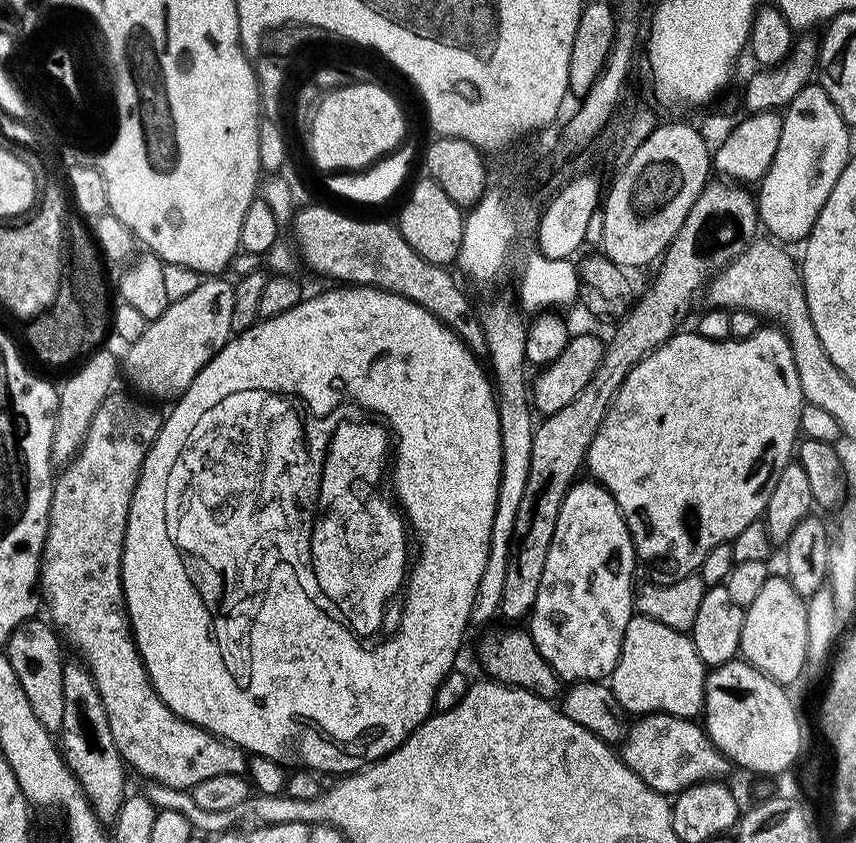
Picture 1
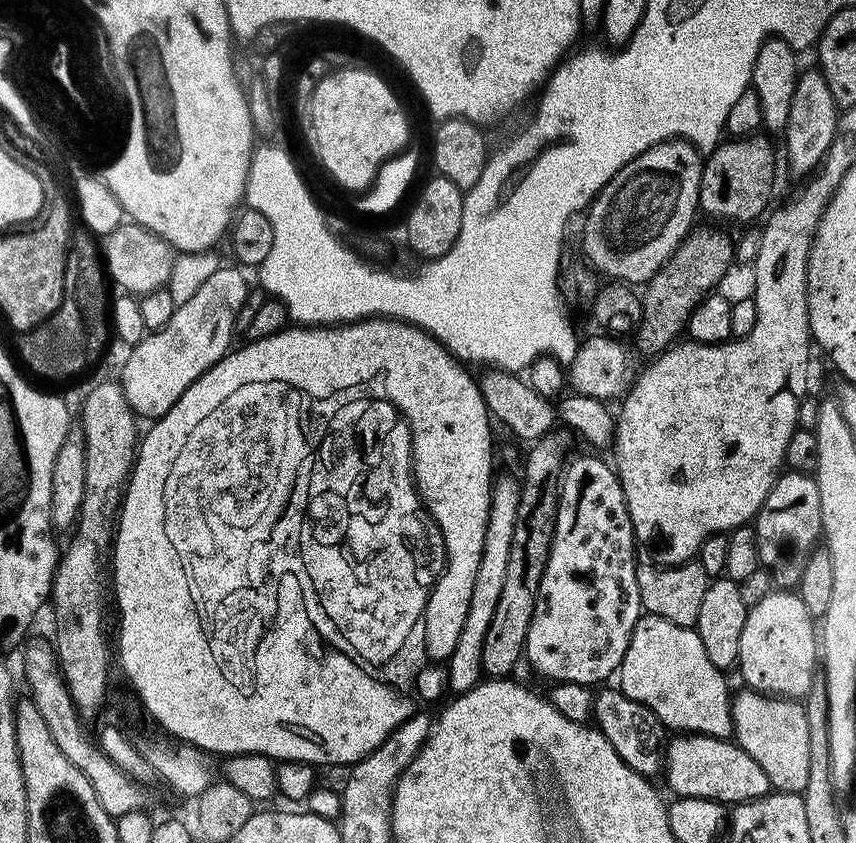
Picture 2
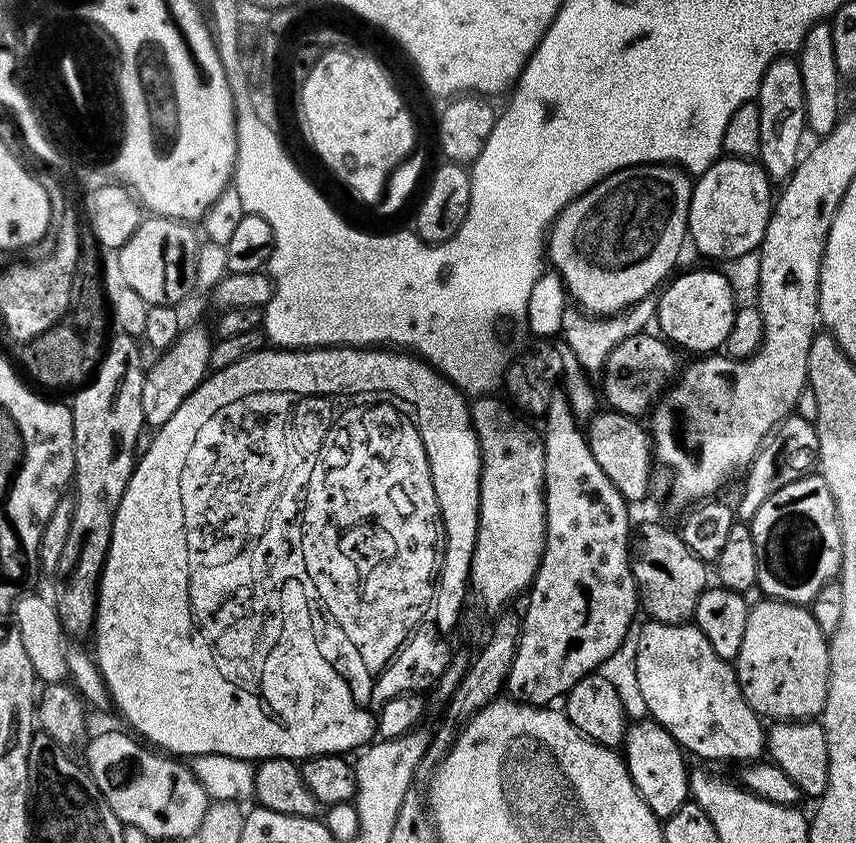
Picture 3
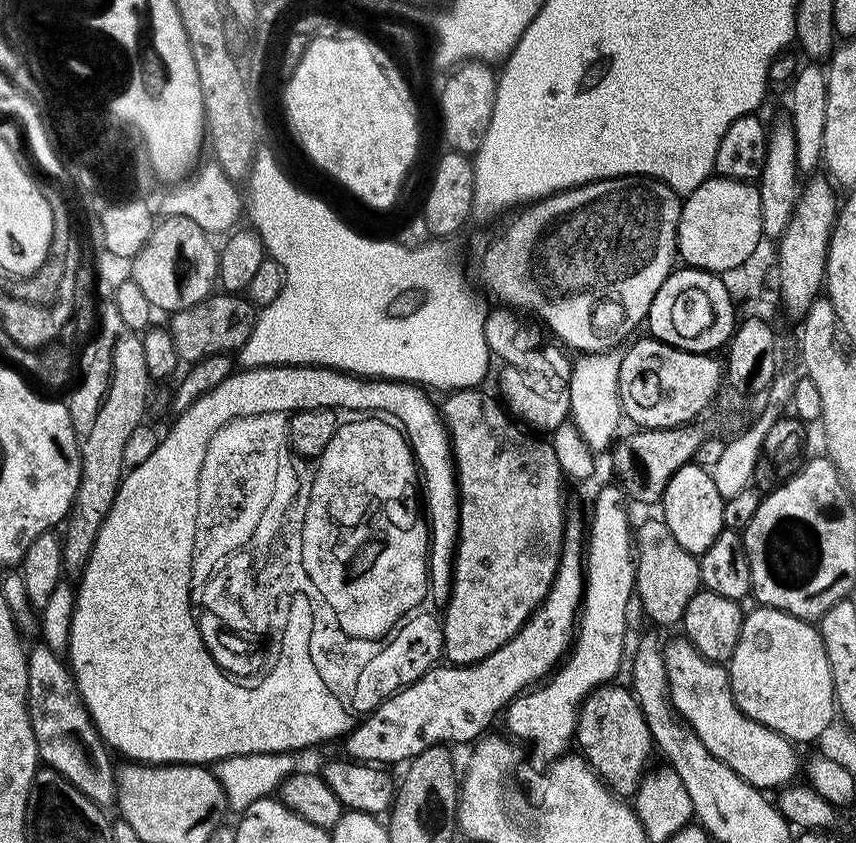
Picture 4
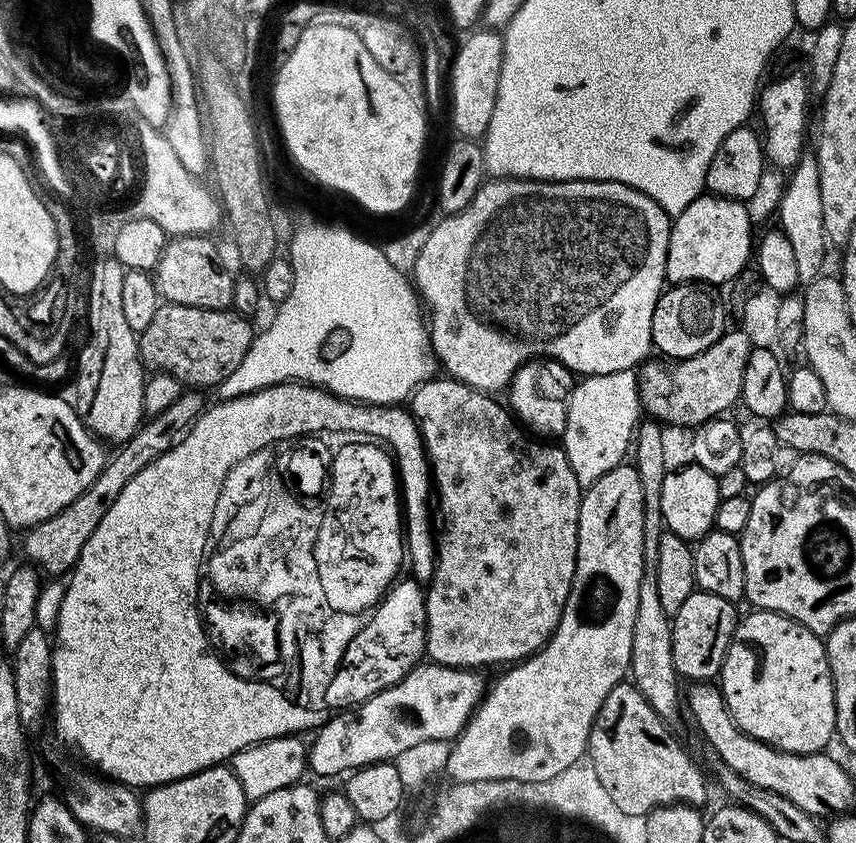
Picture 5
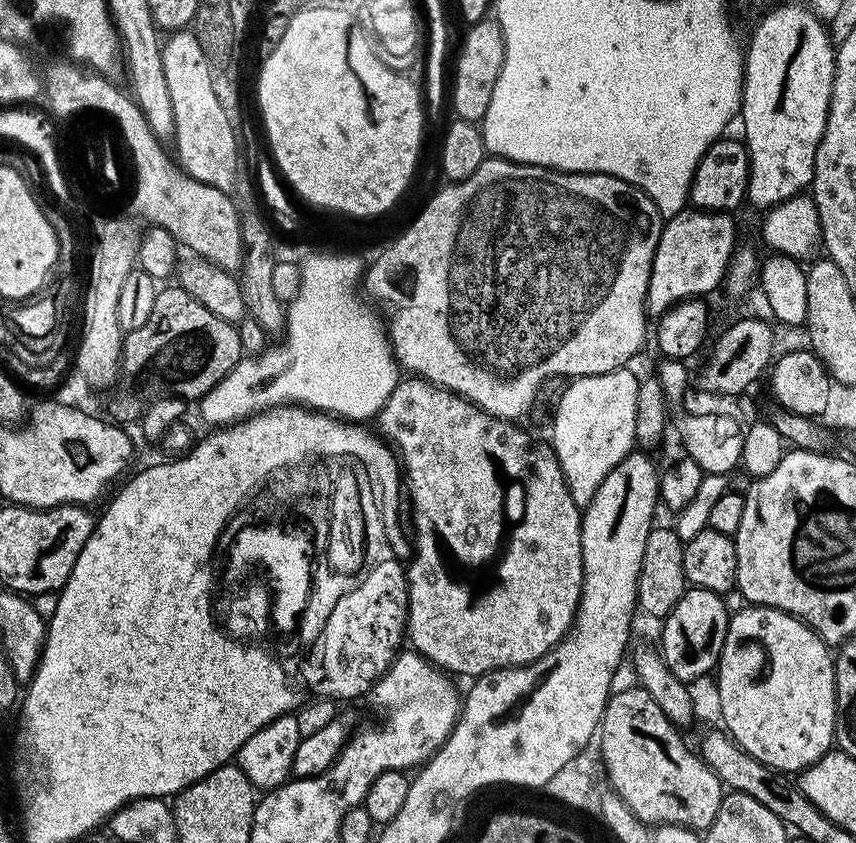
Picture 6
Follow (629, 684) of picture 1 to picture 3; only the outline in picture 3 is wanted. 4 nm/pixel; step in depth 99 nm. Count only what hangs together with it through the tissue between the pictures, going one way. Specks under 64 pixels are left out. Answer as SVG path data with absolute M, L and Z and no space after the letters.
M648 620L643 625L638 641L637 678L651 719L657 720L680 743L685 753L692 755L693 752L704 760L743 762L756 762L765 755L765 725L760 725L761 717L746 702L735 667L714 654L714 646L706 642L706 634L702 634L695 623L663 624L657 620Z

